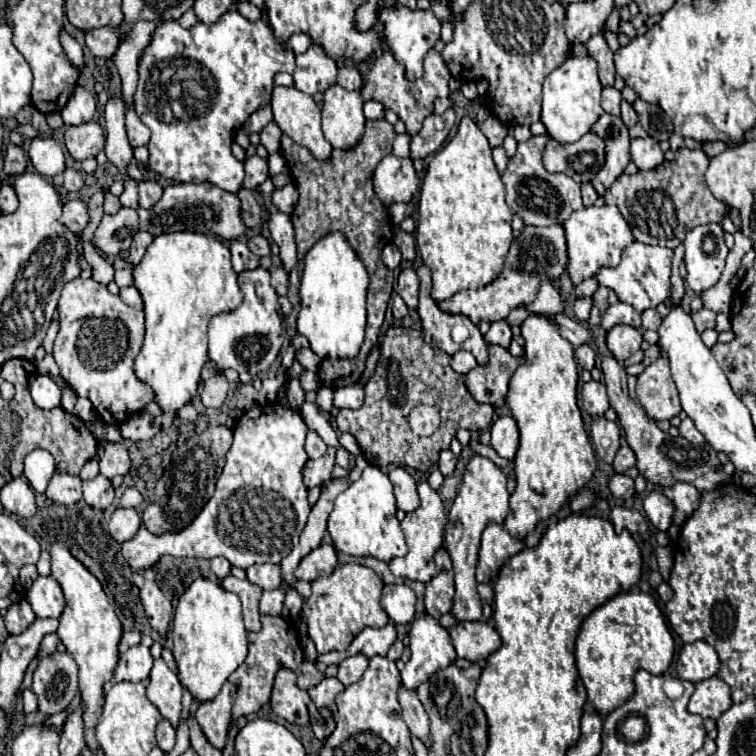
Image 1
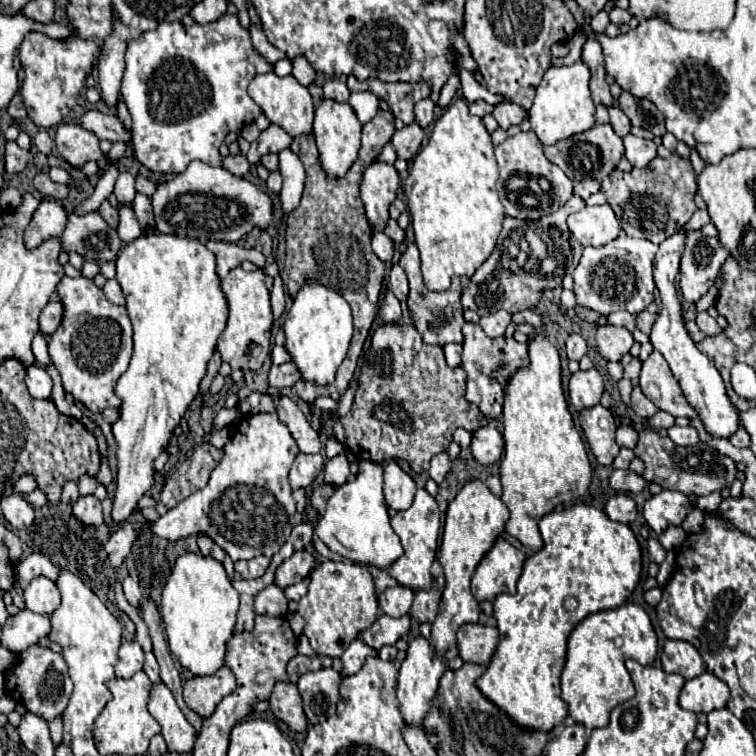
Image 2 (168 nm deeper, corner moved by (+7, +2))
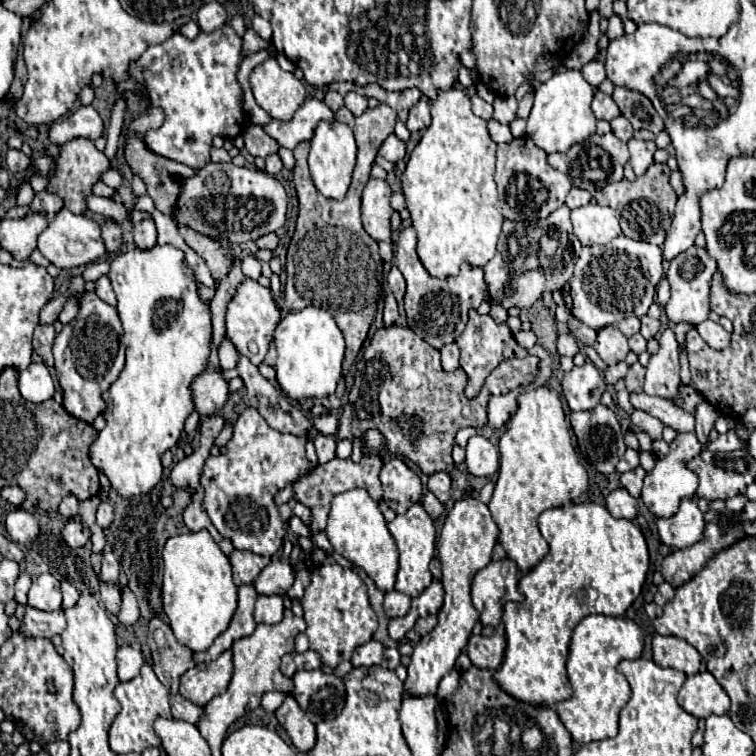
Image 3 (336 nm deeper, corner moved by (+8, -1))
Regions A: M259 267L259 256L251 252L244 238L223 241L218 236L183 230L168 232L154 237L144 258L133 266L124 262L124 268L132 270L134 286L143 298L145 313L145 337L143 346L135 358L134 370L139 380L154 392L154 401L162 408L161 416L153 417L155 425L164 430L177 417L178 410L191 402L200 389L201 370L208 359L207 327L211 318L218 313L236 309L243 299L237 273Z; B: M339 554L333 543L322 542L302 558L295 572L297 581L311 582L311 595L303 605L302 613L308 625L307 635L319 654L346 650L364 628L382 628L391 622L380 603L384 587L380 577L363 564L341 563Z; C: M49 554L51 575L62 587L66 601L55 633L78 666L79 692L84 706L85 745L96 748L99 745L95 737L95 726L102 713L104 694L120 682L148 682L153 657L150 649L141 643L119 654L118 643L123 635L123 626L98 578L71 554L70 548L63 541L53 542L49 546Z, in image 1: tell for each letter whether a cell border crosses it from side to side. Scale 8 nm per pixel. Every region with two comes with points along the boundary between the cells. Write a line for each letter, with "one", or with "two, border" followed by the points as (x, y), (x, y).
A: two, border (228, 242), (231, 263), (237, 272)
B: two, border (340, 562), (328, 575), (316, 577), (312, 582)
C: two, border (119, 654), (110, 678), (102, 686), (104, 693)

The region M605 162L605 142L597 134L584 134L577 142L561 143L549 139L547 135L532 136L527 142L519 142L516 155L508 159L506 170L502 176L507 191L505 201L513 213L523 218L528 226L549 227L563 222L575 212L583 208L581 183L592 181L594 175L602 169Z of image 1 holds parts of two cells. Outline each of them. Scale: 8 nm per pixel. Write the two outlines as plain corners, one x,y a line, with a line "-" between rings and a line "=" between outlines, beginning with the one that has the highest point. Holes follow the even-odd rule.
592,131
573,143
549,139
541,158
546,171
567,174
576,183
585,183
592,181
604,165
605,142
=
547,135
532,136
527,142
519,142
516,155
508,159
506,170
502,176
507,191
505,201
513,213
523,218
528,226
549,227
563,222
575,212
583,208
581,183
576,183
567,174
546,171
541,152
549,142

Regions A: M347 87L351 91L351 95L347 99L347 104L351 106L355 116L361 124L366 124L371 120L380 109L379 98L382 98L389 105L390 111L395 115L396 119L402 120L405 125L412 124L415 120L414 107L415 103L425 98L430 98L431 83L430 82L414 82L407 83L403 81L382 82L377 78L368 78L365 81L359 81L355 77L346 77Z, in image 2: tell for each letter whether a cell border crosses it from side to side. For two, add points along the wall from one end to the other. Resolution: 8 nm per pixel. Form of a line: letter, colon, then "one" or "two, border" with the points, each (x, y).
A: two, border (351, 93), (355, 90), (367, 90), (377, 99)

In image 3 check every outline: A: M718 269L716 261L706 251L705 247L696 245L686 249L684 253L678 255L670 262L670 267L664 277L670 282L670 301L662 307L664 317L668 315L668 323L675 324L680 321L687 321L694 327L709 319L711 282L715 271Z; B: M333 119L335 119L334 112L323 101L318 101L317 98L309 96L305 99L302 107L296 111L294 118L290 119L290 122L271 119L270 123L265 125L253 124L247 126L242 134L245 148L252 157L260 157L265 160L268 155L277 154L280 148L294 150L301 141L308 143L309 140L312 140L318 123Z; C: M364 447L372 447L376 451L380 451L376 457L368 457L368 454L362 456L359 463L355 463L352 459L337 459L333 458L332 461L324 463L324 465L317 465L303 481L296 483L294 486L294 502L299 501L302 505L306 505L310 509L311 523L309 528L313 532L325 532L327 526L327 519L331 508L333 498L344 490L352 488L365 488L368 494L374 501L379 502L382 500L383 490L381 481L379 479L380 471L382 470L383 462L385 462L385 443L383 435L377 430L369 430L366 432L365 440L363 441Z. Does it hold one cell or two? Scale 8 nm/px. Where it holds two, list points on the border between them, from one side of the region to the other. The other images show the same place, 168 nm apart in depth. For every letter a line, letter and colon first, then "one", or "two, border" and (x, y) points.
A: one
B: two, border (263, 125), (262, 128), (281, 147)
C: one

